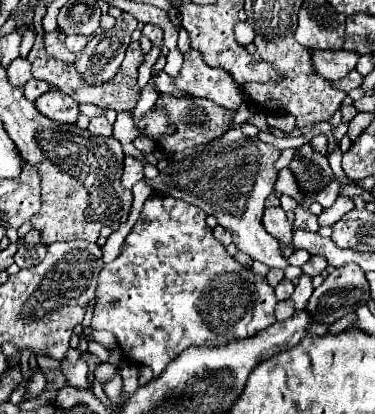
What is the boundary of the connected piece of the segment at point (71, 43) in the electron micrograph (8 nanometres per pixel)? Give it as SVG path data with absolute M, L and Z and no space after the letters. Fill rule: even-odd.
M68 35L66 37L66 47L68 47L68 51L72 51L72 53L78 53L78 51L82 51L84 47L86 47L86 43L88 43L90 39L88 37L82 37L82 35Z

